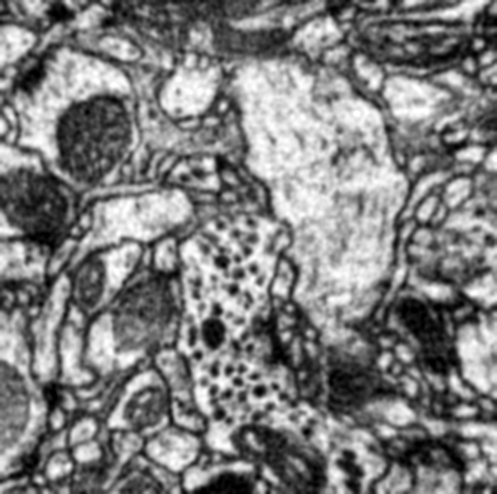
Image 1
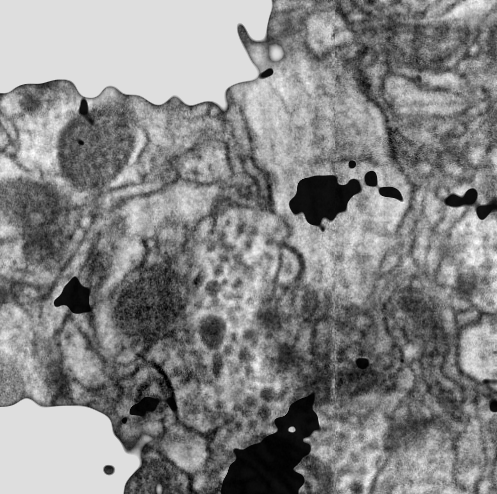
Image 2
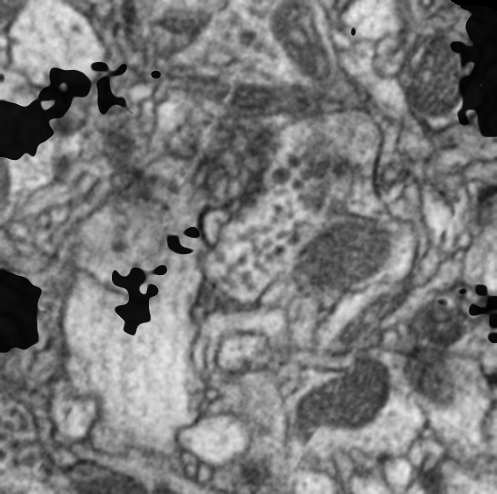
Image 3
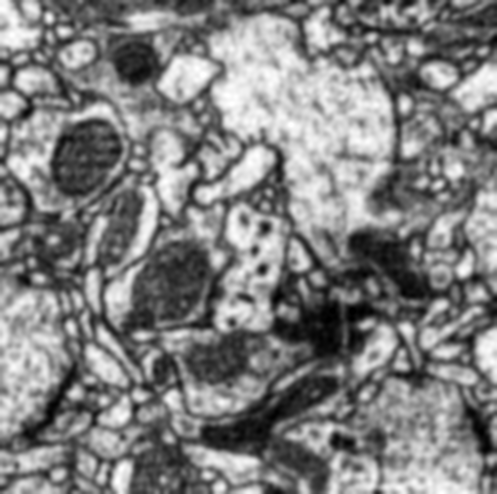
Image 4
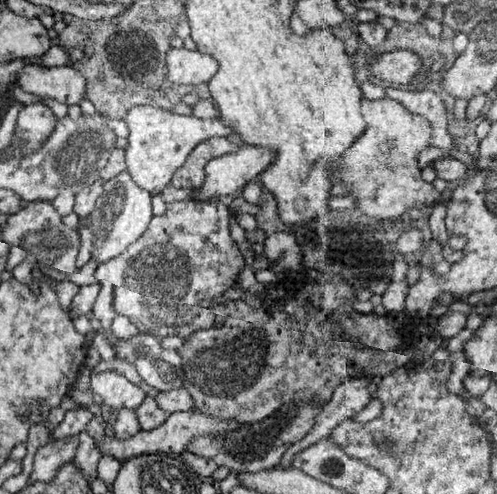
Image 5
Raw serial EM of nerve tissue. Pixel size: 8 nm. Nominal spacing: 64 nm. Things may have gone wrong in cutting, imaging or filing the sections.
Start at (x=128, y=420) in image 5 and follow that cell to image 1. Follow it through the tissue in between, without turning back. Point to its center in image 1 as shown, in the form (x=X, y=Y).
(x=90, y=453)

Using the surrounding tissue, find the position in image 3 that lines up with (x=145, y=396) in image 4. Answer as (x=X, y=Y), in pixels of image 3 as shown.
(x=411, y=166)

